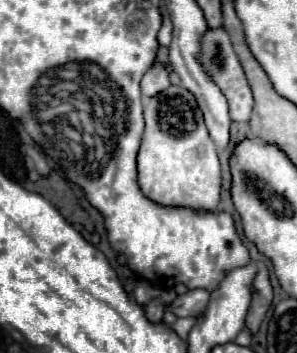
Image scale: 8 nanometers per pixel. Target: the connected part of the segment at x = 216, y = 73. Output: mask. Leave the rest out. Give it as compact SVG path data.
M219 26L219 28L207 28L205 30L205 34L201 38L199 64L203 66L203 70L207 70L207 74L211 74L211 80L219 86L219 90L223 90L223 94L227 98L227 104L229 104L231 120L239 120L239 122L249 120L251 110L253 110L253 94L251 94L249 82L245 78L243 66L241 66L235 50L233 50L231 38L229 38L229 34L227 34L227 30L223 26Z

